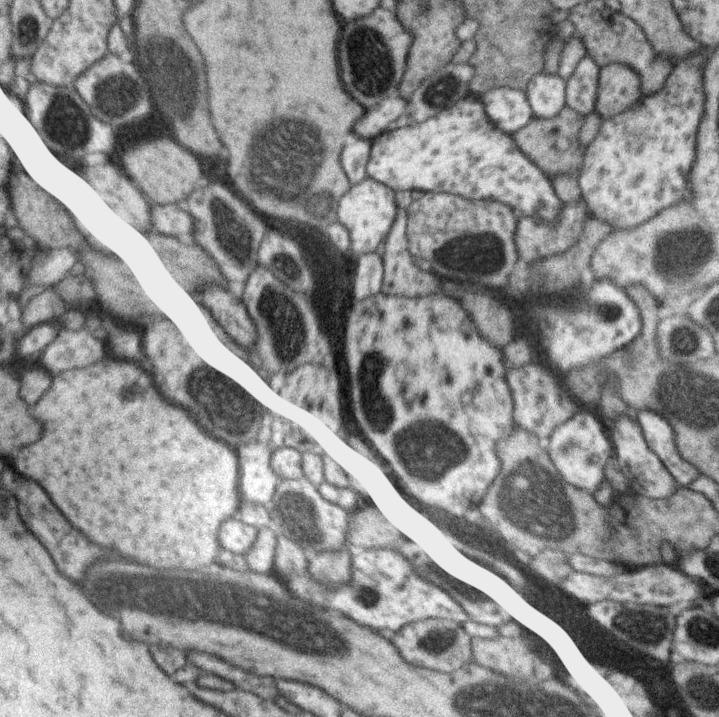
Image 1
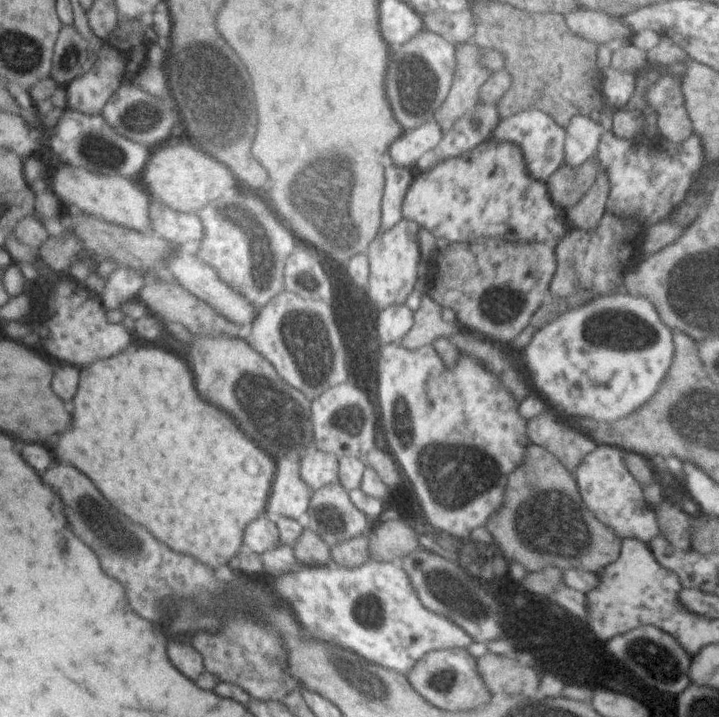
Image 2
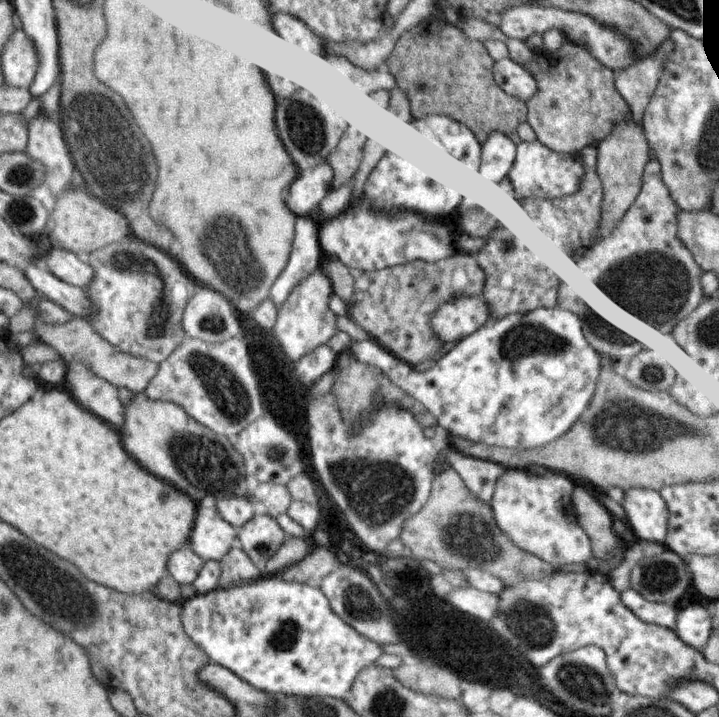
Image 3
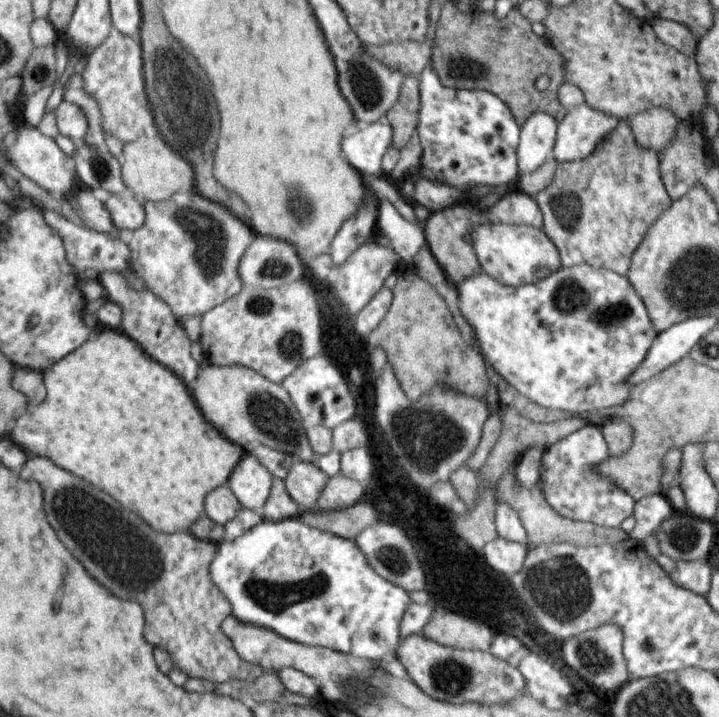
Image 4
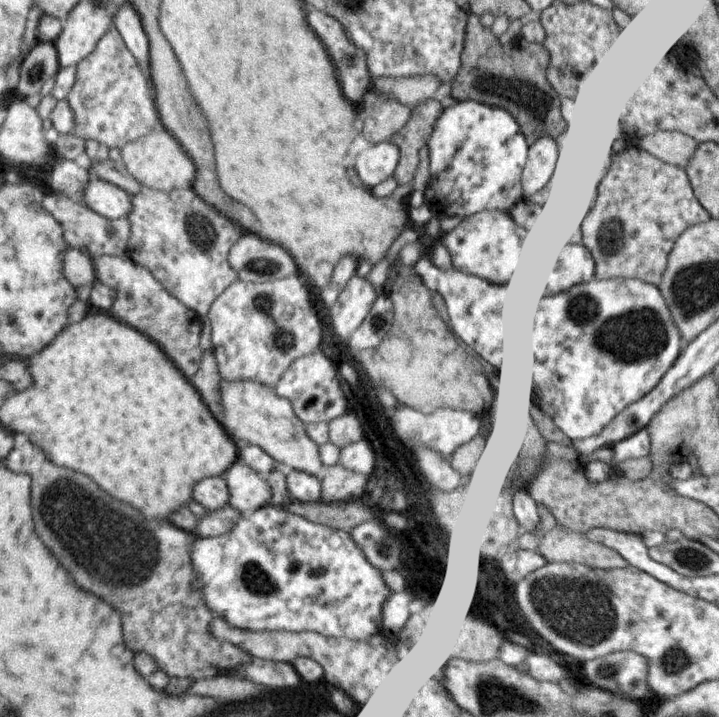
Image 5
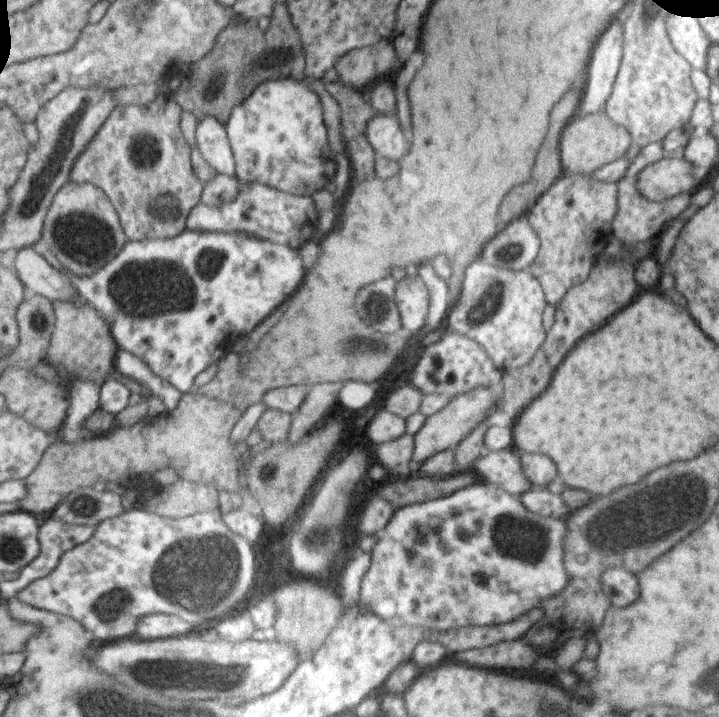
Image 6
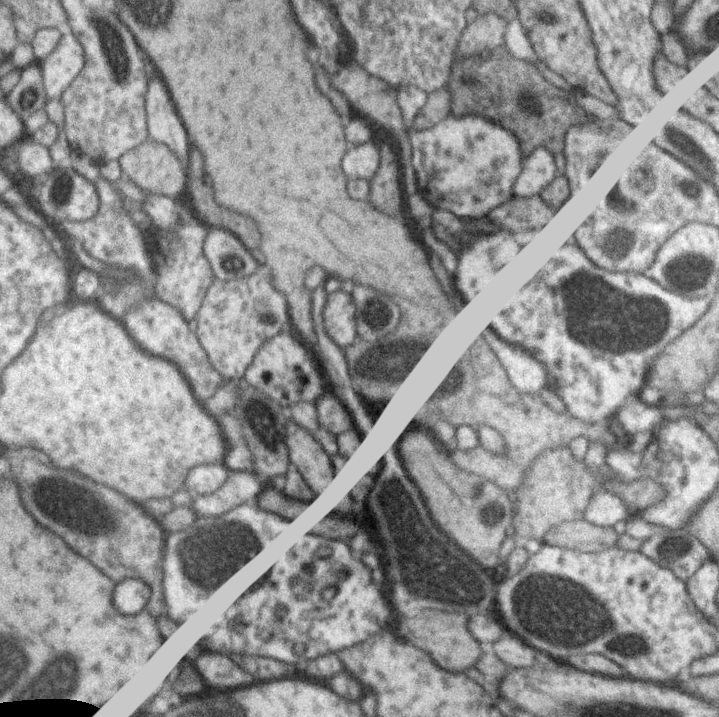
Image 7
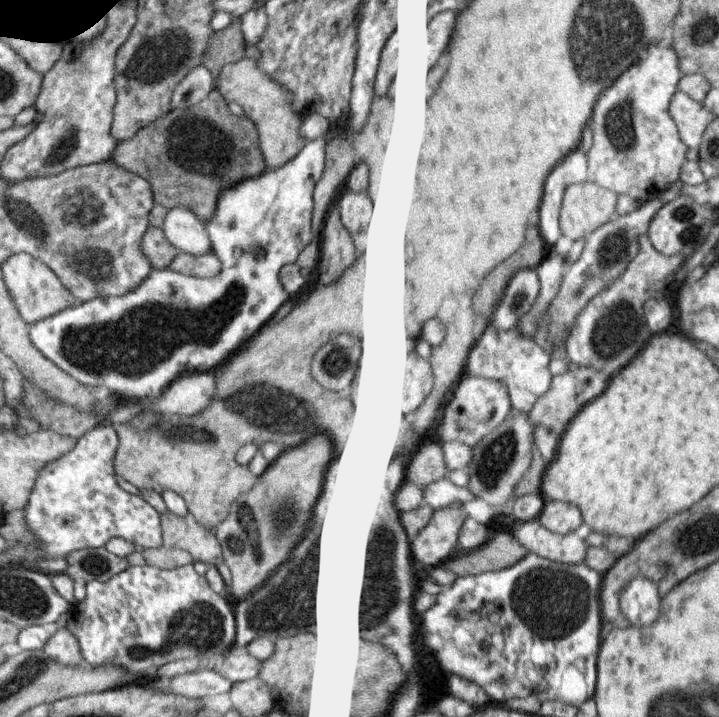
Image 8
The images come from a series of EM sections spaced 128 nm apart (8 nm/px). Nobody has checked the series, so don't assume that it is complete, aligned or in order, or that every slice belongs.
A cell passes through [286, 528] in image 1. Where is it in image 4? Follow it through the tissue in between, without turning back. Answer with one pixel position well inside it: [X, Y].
[305, 484]

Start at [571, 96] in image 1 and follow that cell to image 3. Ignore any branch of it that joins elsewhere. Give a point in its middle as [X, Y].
[512, 79]

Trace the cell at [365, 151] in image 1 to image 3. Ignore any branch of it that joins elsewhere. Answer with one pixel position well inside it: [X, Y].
[305, 256]

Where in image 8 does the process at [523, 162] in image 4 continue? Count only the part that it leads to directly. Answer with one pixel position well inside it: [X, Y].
[187, 233]

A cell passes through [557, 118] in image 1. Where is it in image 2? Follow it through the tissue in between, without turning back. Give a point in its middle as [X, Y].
[568, 185]

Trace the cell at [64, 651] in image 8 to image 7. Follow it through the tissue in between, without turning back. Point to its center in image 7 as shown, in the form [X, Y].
[706, 667]

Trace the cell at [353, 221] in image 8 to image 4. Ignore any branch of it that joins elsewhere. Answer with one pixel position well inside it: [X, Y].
[364, 150]

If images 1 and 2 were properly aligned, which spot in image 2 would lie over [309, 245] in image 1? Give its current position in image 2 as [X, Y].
[336, 269]

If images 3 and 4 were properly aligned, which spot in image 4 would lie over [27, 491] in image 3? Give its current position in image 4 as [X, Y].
[82, 432]

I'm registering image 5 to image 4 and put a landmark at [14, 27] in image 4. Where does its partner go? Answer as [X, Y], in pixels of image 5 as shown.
[13, 17]

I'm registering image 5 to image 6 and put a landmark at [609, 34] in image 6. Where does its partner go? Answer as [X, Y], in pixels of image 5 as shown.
[149, 54]

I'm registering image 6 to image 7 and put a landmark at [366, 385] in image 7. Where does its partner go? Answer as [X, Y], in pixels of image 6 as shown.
[376, 369]

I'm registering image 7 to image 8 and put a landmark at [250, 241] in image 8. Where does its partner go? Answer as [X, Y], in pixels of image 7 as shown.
[479, 189]

